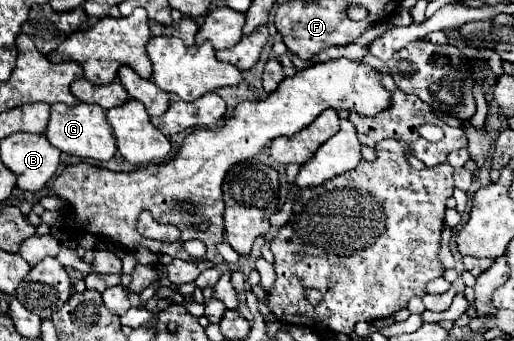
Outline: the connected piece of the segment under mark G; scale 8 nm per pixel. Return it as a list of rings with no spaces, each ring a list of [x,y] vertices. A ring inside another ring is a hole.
[[[82,102],[76,106],[54,104],[46,128],[46,138],[58,150],[80,158],[94,158],[98,162],[108,162],[116,154],[116,140],[112,140],[112,128],[108,126],[106,112],[96,104],[82,104]]]

